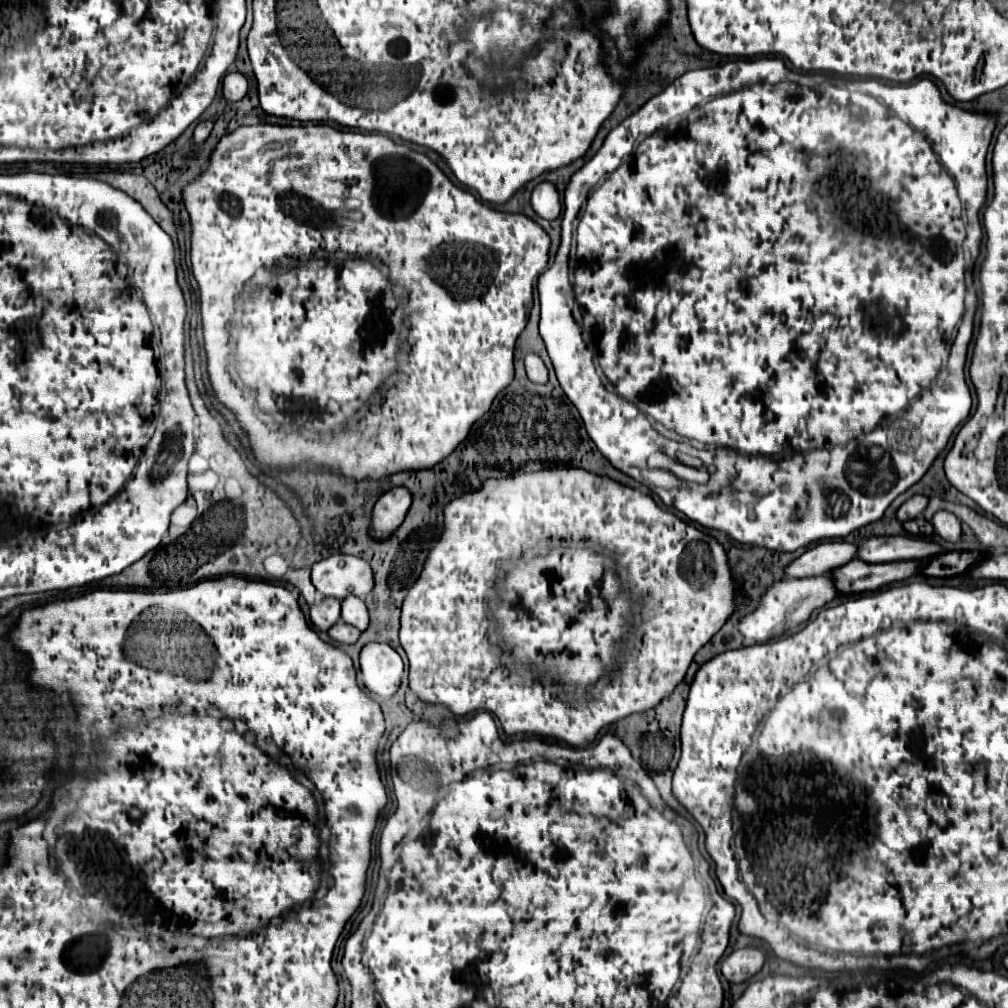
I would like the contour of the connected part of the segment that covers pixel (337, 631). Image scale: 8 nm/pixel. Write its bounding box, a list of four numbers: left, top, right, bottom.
[327,622,361,644]

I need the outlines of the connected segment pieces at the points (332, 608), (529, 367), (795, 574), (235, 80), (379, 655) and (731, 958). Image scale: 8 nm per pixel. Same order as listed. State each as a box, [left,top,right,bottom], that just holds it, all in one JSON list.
[[309,598,341,632],[525,352,547,384],[785,542,855,578],[223,72,247,102],[361,644,403,698],[721,948,765,984]]

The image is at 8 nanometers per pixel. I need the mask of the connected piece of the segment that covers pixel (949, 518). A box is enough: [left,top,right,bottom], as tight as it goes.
[931,510,961,544]

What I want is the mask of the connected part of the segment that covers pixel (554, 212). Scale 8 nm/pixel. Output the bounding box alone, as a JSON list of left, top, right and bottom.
[531,182,561,222]

